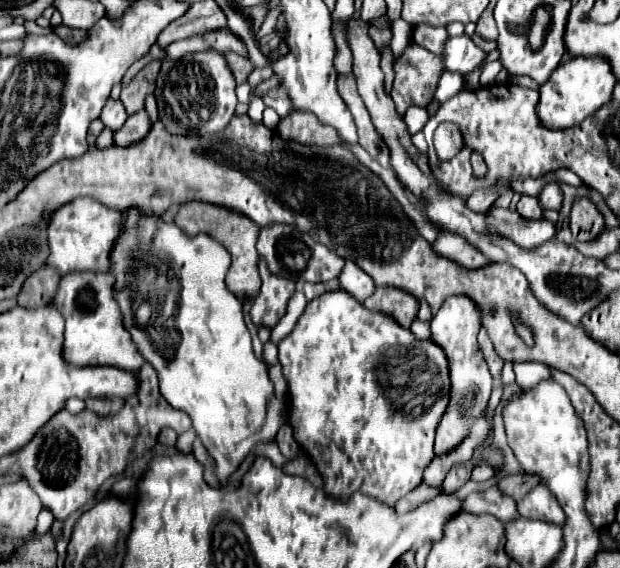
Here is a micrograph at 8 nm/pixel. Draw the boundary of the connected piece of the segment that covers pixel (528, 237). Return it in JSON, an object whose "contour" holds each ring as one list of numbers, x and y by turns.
{"contour":[[492,208,486,214,486,222,494,228,498,228,504,236,514,240,522,248,536,248,542,242,550,240,554,234,546,232,544,224,534,224,532,220,522,218,514,210,502,210,502,208]]}

